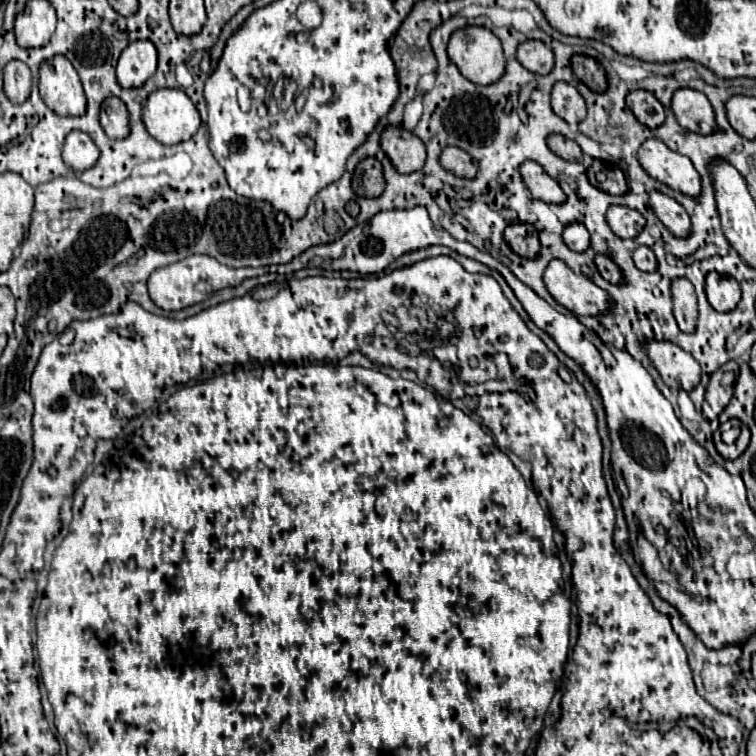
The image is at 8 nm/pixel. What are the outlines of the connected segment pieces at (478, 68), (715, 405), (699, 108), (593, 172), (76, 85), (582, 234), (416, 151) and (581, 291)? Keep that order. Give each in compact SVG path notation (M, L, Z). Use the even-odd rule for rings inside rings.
M482 26L456 30L448 44L448 56L464 78L480 86L498 82L506 68L500 40Z
M728 362L718 368L711 376L710 381L705 390L704 402L702 405L702 414L708 420L716 420L718 414L726 408L726 404L732 398L732 386L724 388L721 386L721 379L723 374L727 371L737 373L739 366L736 362Z
M690 88L676 90L672 98L672 110L682 128L704 136L716 132L714 108L706 94Z
M594 160L594 164L588 168L588 180L592 186L596 186L608 194L626 194L628 192L628 182L624 178L624 172L616 164Z
M54 56L52 64L40 66L40 96L60 116L82 116L86 110L82 82L66 56Z
M570 224L570 226L566 226L562 236L564 236L566 246L570 250L574 250L574 252L584 252L590 246L590 234L588 234L584 224Z
M388 126L382 132L380 144L384 154L390 158L390 162L400 174L410 174L424 166L426 160L424 142L412 132L404 130L402 126Z
M552 260L546 266L542 278L552 298L576 316L604 314L610 306L608 294L602 288L598 288L590 278L574 274L560 260Z

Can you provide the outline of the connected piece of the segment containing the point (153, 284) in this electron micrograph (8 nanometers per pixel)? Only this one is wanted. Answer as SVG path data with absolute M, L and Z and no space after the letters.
M194 254L194 256L188 256L188 258L180 260L180 262L174 262L170 266L154 270L150 274L150 278L148 278L148 292L150 292L150 298L160 308L164 308L164 310L182 310L186 306L196 304L194 292L196 292L196 284L200 280L208 282L212 286L212 290L216 292L216 290L222 290L222 288L228 288L228 286L238 286L246 278L254 278L254 276L260 276L260 274L266 274L266 272L268 272L268 268L230 268L230 266L220 264L212 256Z

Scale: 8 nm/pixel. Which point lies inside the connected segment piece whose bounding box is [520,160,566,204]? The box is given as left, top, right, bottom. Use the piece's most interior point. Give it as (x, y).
(542, 187)

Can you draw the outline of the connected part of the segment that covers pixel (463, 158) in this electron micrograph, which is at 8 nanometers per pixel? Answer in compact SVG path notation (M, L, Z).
M448 146L442 150L440 164L448 172L452 172L454 176L460 176L460 178L474 178L478 172L478 164L470 158L470 154L456 146Z

